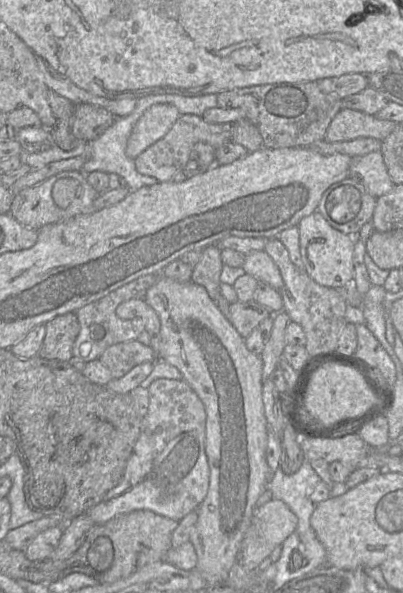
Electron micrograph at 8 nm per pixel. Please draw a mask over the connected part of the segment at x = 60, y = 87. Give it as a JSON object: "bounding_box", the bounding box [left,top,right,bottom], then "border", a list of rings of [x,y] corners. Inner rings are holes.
{"bounding_box":[36,56,110,108],"border":[[[36,56],[36,60],[44,76],[44,82],[50,91],[64,97],[74,105],[86,103],[105,108],[109,104],[110,99],[92,94],[76,86],[70,79],[53,69],[44,59]]]}

